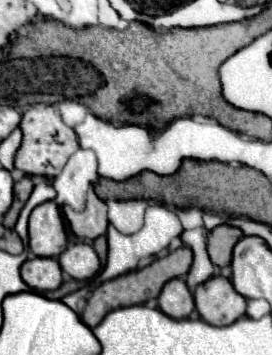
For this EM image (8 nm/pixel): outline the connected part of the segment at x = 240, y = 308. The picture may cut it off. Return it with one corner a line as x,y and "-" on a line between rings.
212,277
198,285
194,291
194,303
200,317
216,327
230,325
246,315
246,299
226,277

